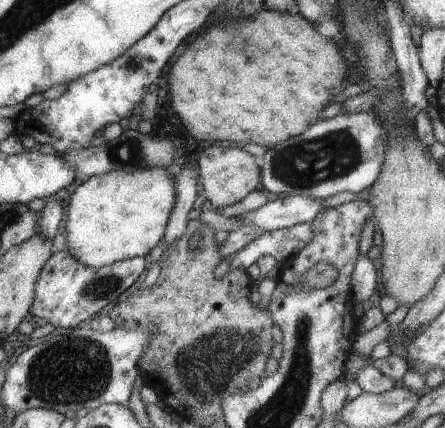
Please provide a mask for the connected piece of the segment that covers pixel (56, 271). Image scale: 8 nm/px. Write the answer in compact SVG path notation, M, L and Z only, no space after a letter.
M67 250L52 254L41 269L35 285L35 300L30 313L34 317L44 318L56 328L69 331L83 325L87 320L108 304L112 304L124 292L139 283L139 277L145 270L144 257L135 257L117 261L101 268L84 267L69 256Z

